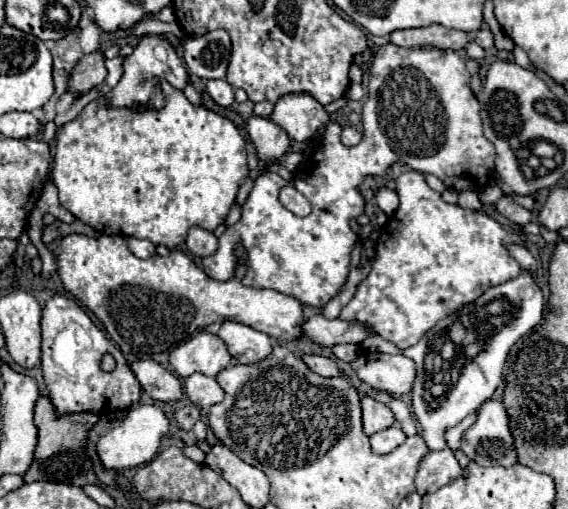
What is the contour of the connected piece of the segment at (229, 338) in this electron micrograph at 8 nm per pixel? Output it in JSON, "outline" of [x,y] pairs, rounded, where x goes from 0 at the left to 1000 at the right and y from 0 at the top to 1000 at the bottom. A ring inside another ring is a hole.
{"outline":[[[393,633],[386,660],[403,680],[410,703],[424,715],[445,715],[470,703],[481,688],[477,664],[456,648],[445,648],[421,633]]]}

